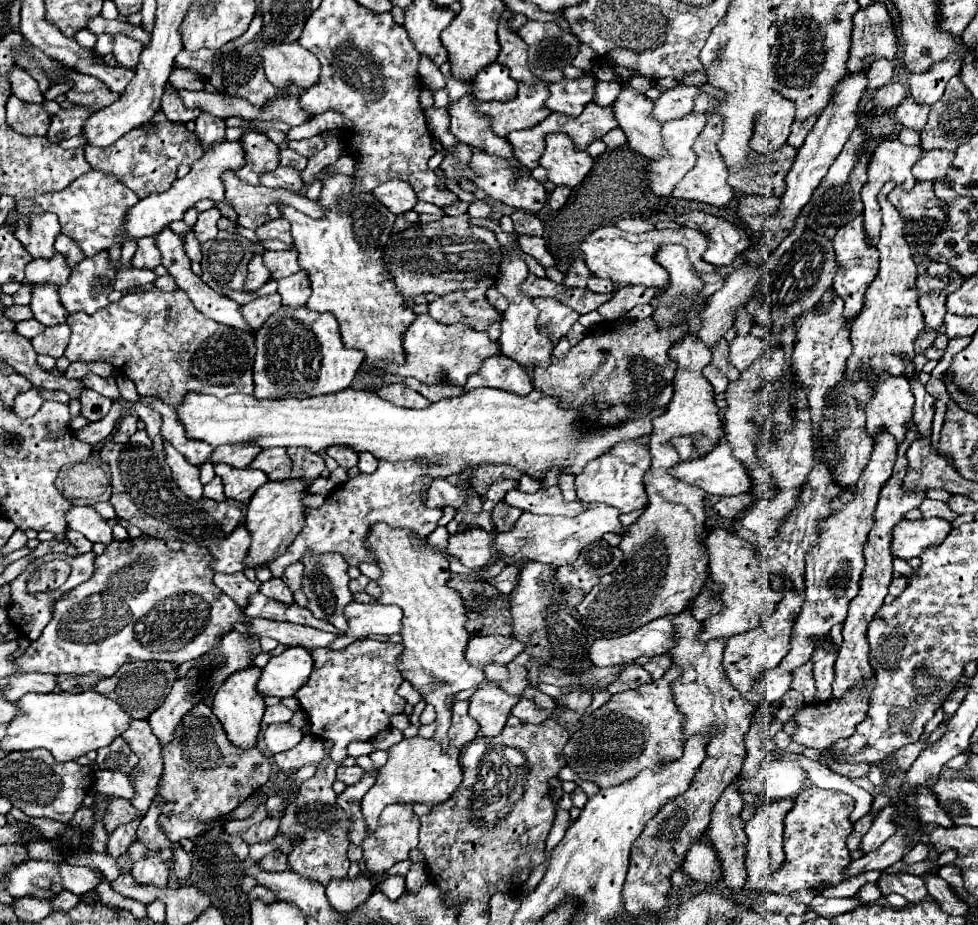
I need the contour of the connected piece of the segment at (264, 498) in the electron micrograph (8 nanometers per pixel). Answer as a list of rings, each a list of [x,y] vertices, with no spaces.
[[[284,480],[284,482],[266,482],[260,486],[246,512],[244,526],[252,536],[252,544],[248,548],[248,556],[244,558],[246,568],[264,568],[270,560],[276,560],[288,544],[296,538],[296,534],[304,528],[304,504],[302,498],[306,496],[304,480]]]

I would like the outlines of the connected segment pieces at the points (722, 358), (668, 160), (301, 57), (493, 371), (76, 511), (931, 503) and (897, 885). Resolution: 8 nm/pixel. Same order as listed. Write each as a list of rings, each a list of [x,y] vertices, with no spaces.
[[[720,340],[718,346],[712,350],[712,364],[732,382],[740,378],[740,372],[728,360],[728,344],[726,344],[726,340]]]
[[[688,114],[680,120],[670,120],[668,124],[662,124],[662,144],[670,156],[660,156],[648,164],[648,182],[650,182],[650,190],[654,196],[658,198],[670,196],[674,186],[684,178],[684,174],[694,168],[696,154],[692,152],[692,144],[698,138],[704,124],[706,124],[704,114]]]
[[[266,44],[260,50],[264,60],[264,70],[268,80],[276,88],[286,88],[288,84],[296,84],[306,90],[320,78],[320,62],[318,58],[296,44]]]
[[[496,354],[492,358],[484,360],[484,364],[480,366],[480,372],[474,372],[466,380],[464,391],[480,388],[480,386],[497,388],[520,396],[526,396],[534,390],[528,372],[524,368],[520,368],[520,364],[512,364],[512,360],[508,360],[502,354]]]
[[[72,508],[66,514],[66,524],[70,530],[82,532],[90,542],[100,542],[108,546],[112,538],[112,528],[104,522],[104,518],[94,508]]]
[[[926,498],[926,500],[922,502],[920,510],[922,510],[923,518],[948,518],[950,522],[954,522],[959,516],[958,514],[954,514],[944,502],[940,502],[940,500],[930,500],[930,498]]]
[[[882,874],[882,878],[878,880],[878,890],[882,892],[882,896],[897,893],[912,904],[924,901],[928,896],[922,879],[910,874]]]

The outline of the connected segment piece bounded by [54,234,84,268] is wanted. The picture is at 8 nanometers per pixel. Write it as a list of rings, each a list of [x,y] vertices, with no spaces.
[[[64,234],[58,236],[54,248],[56,248],[58,254],[62,254],[62,256],[66,258],[66,264],[68,264],[70,268],[76,268],[76,264],[84,258],[84,252],[80,252],[80,250],[76,248],[76,244],[72,244],[72,240],[68,240],[68,236],[64,236]]]

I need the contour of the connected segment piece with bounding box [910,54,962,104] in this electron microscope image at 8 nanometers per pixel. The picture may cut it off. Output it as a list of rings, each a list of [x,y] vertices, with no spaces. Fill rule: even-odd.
[[[958,54],[948,56],[946,60],[934,62],[928,72],[912,74],[910,78],[910,94],[918,104],[934,104],[944,94],[944,88],[952,76],[960,74],[962,60]]]

